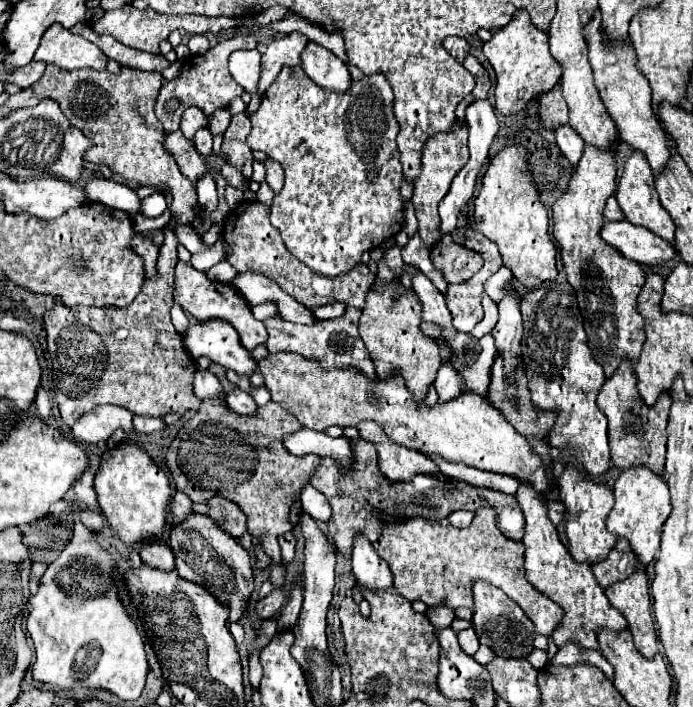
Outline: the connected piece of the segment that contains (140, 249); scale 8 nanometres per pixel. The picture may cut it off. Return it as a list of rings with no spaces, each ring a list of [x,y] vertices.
[[[137,235],[133,239],[133,249],[145,259],[145,279],[153,279],[157,274],[156,263],[159,247],[153,245],[149,239],[143,239]]]

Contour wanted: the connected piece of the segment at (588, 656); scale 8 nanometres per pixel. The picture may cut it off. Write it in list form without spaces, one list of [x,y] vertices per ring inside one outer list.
[[[565,643],[557,649],[557,653],[551,657],[551,661],[547,663],[547,667],[555,665],[563,665],[563,667],[573,667],[579,663],[587,663],[587,665],[595,665],[599,667],[603,673],[607,673],[607,678],[613,680],[614,669],[607,663],[607,659],[595,651],[595,649],[585,649],[579,643]]]

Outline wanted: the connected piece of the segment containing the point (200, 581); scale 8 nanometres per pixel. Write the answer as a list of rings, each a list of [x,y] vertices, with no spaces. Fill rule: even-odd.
[[[191,515],[187,521],[175,525],[169,533],[169,545],[175,553],[177,573],[201,587],[205,587],[219,603],[229,609],[229,623],[243,619],[249,609],[253,583],[253,567],[247,549],[231,535],[227,535],[209,515]]]

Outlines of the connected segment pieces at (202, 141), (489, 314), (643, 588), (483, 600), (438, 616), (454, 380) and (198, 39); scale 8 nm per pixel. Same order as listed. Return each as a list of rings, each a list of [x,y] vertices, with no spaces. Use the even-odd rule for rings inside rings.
[[[203,127],[195,133],[193,137],[193,143],[195,143],[195,149],[201,153],[201,155],[211,155],[211,149],[213,149],[213,133],[209,127]]]
[[[484,293],[482,298],[482,307],[484,310],[484,318],[470,332],[476,339],[480,339],[483,335],[490,333],[499,319],[498,305],[486,293]]]
[[[635,571],[635,575],[629,575],[629,579],[613,583],[605,589],[605,595],[627,619],[635,647],[641,651],[641,655],[653,657],[657,653],[657,633],[651,615],[651,595],[645,571]]]
[[[475,581],[473,583],[473,597],[475,597],[475,609],[473,609],[473,627],[479,635],[479,641],[487,647],[491,647],[499,657],[527,657],[535,647],[535,625],[523,609],[513,603],[501,589],[485,583]]]
[[[429,607],[427,617],[435,627],[449,627],[455,619],[455,611],[451,611],[449,607]]]
[[[449,359],[447,363],[441,365],[441,369],[437,373],[437,379],[435,379],[435,389],[437,389],[439,401],[449,401],[465,389],[463,387],[463,375],[455,367],[453,359]]]
[[[194,35],[187,46],[191,55],[205,54],[210,49],[210,42],[204,35]]]

